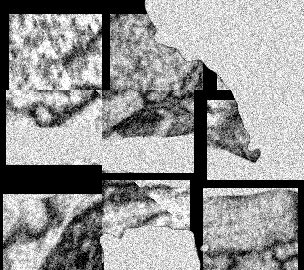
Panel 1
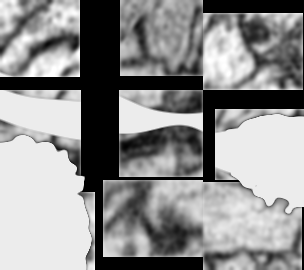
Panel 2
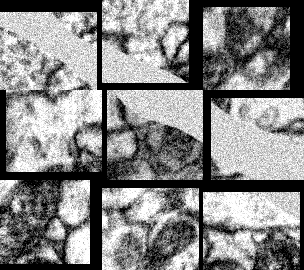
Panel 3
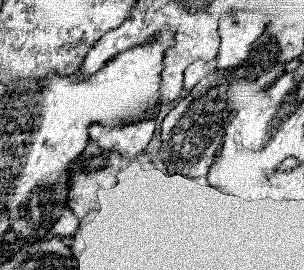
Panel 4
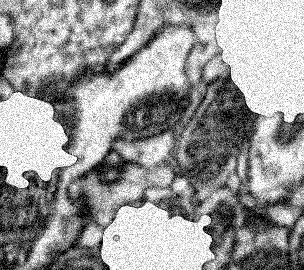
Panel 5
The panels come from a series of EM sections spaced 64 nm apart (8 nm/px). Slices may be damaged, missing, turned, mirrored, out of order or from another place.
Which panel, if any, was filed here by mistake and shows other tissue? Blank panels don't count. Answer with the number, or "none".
none

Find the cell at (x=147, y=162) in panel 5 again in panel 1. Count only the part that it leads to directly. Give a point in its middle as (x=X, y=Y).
(x=116, y=109)

